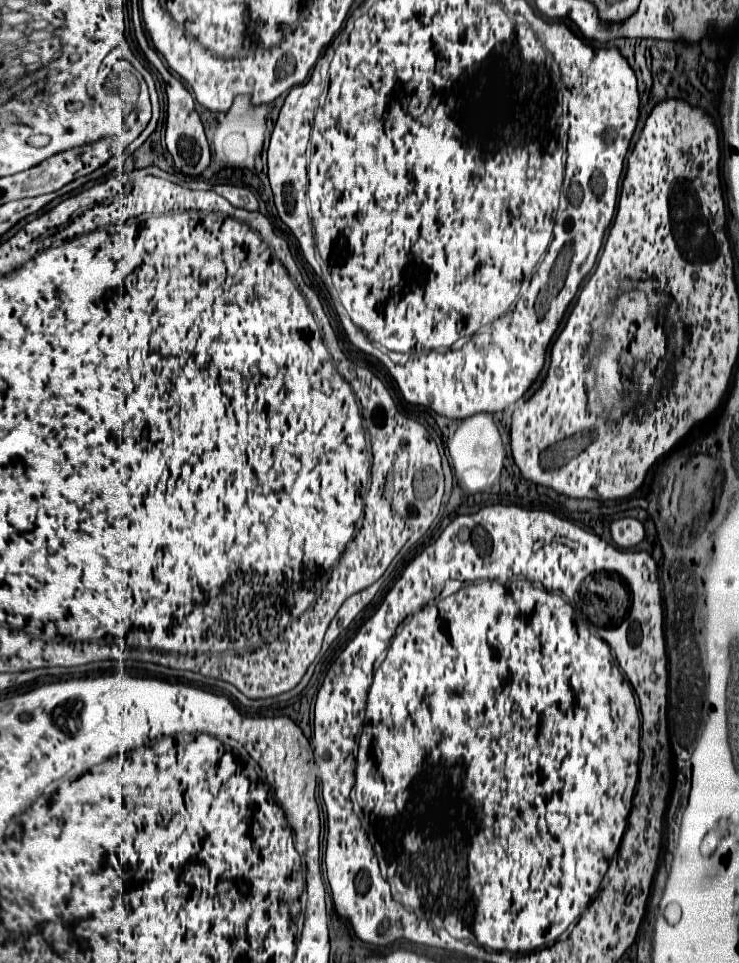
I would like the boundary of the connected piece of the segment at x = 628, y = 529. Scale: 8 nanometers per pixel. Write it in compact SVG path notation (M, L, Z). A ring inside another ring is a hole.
M621 518L611 524L611 536L617 546L633 548L645 538L645 528L635 518Z

